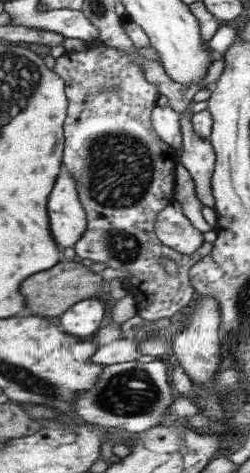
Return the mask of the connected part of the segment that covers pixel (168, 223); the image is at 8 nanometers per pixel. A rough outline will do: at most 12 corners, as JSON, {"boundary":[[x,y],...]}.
{"boundary":[[177,202],[159,211],[154,232],[183,255],[203,243]]}

